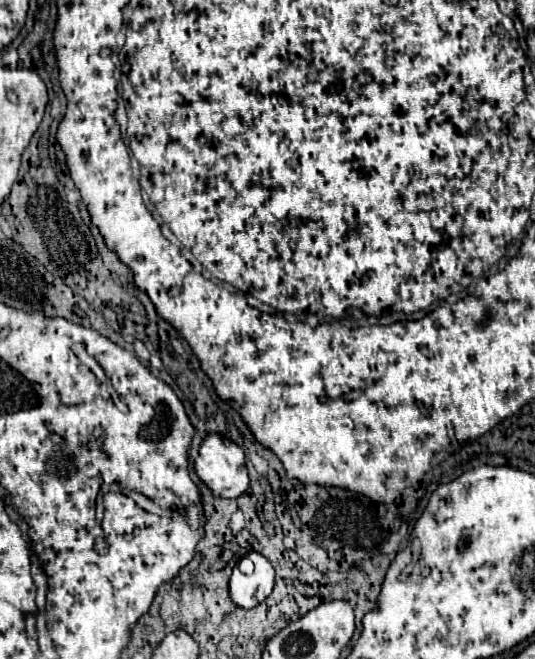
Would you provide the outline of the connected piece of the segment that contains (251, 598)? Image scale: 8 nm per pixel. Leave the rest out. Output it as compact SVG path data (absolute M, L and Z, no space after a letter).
M251 552L249 560L255 564L253 574L245 576L237 566L233 568L231 580L229 580L229 594L231 600L245 608L251 610L257 604L261 604L273 590L275 584L275 570L271 566L271 562L259 554L259 552Z

